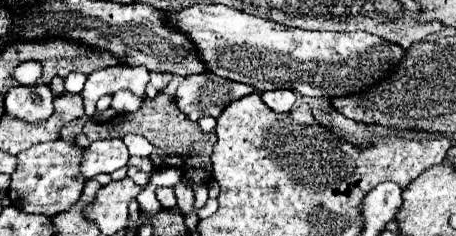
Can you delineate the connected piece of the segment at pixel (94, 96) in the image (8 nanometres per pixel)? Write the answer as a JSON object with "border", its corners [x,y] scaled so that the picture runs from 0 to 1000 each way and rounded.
{"border":[[[254,271],[219,288],[191,322],[184,381],[175,390],[184,424],[184,466],[193,492],[202,492],[211,475],[215,415],[228,398],[250,398],[259,381],[289,381],[303,407],[320,407],[316,390],[320,356],[325,356],[325,297],[316,280],[285,288],[272,271]]]}

